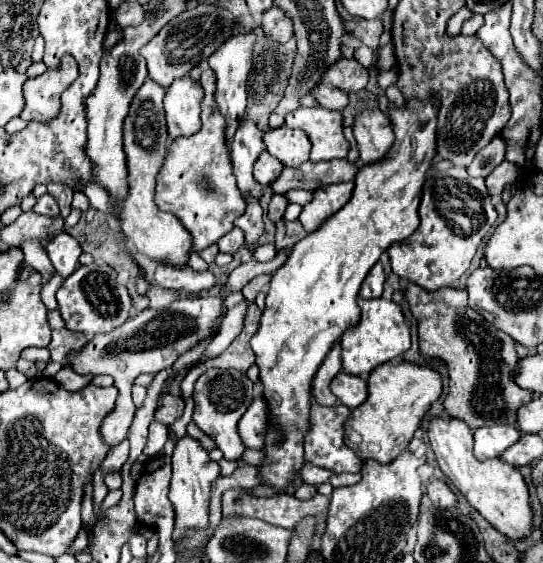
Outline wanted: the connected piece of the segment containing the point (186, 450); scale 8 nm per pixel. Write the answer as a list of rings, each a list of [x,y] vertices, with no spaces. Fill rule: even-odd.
[[[173,436],[173,440],[175,440],[175,450],[171,457],[172,478],[169,500],[173,502],[173,508],[175,508],[173,540],[177,540],[185,528],[189,528],[189,526],[203,528],[207,524],[209,490],[211,490],[211,482],[219,476],[219,464],[209,458],[209,452],[199,444],[199,440],[195,440],[191,436],[183,436],[183,438]]]

